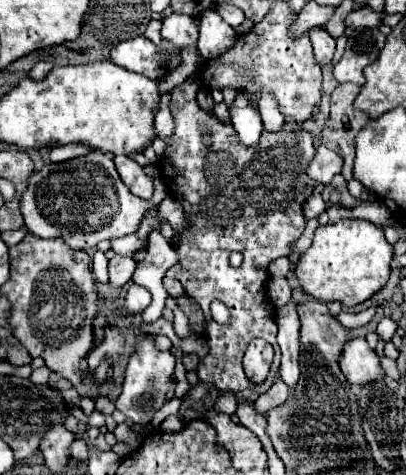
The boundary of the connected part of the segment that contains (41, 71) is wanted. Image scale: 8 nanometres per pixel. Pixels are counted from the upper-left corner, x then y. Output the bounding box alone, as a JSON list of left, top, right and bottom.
[28,61,54,81]

